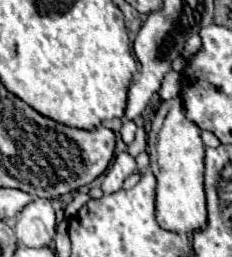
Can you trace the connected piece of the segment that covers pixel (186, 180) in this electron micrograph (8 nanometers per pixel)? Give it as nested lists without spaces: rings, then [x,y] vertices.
[[[180,98],[166,100],[158,106],[148,132],[150,170],[156,176],[156,222],[170,232],[188,234],[206,228],[204,196],[204,144],[200,128],[186,120]]]

